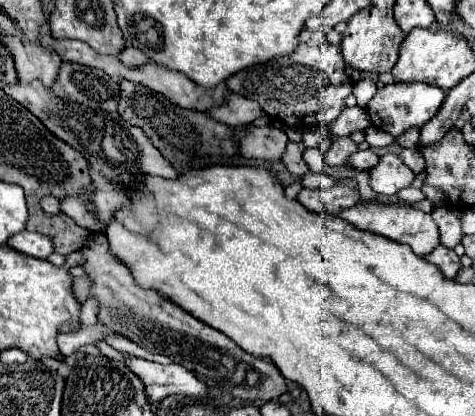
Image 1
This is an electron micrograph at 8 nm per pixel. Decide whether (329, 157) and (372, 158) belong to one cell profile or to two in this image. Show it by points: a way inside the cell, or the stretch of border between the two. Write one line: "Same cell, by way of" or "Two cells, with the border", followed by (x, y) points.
Two cells, with the border (353, 168), (349, 161), (352, 157), (352, 154), (358, 153), (359, 150)

